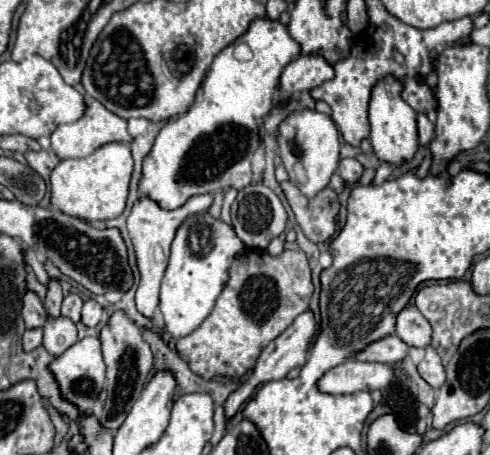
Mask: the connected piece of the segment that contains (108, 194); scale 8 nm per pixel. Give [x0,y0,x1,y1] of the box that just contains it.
[51,142,133,218]

